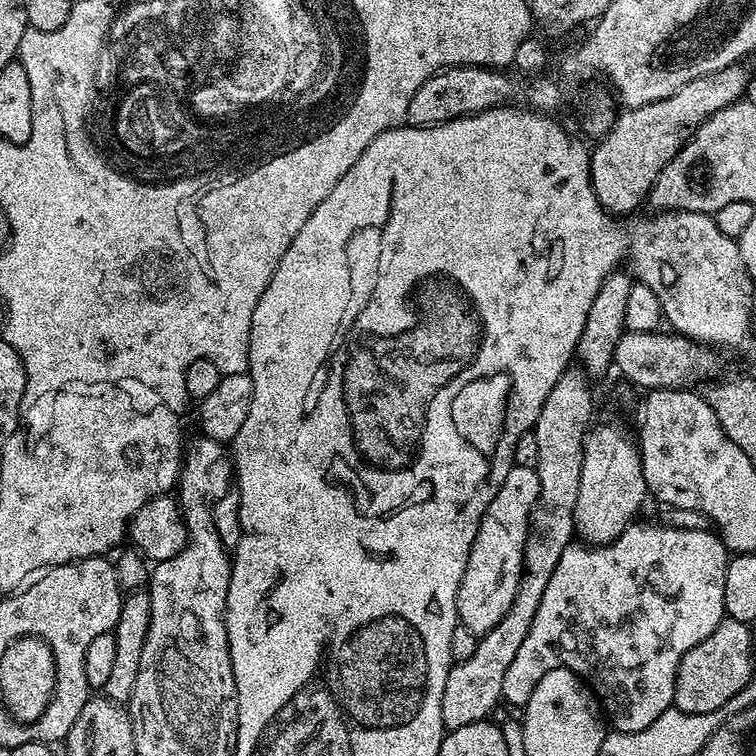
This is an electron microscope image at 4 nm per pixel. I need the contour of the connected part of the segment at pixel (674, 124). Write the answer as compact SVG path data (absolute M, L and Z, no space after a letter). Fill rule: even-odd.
M735 63L714 74L694 78L694 82L686 82L686 86L682 86L682 90L674 90L674 94L670 94L670 98L662 98L658 102L650 102L637 108L624 108L621 116L619 113L613 119L610 131L595 141L596 149L593 147L590 152L590 174L592 175L594 194L609 213L630 214L633 213L630 211L638 207L640 203L643 205L658 174L675 158L683 144L692 137L696 127L709 116L730 106L747 93L750 72L740 67L744 66Z

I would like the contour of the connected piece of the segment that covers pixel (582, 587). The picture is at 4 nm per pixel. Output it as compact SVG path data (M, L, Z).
M633 522L616 540L599 546L589 546L583 542L573 542L562 550L562 558L558 558L558 566L554 566L554 575L546 582L546 594L542 594L542 602L538 602L538 614L534 614L534 622L530 622L530 630L522 641L518 654L514 654L514 662L510 662L506 670L506 678L502 678L502 697L512 704L523 706L527 704L530 694L534 694L534 686L546 674L555 668L569 668L596 694L611 727L617 732L637 732L646 730L654 718L661 716L667 708L673 707L674 682L678 674L678 662L686 654L686 650L694 650L702 638L710 638L720 620L725 619L724 591L726 590L726 570L730 553L724 547L724 541L712 530L682 530L669 528L664 522L659 524L640 524Z

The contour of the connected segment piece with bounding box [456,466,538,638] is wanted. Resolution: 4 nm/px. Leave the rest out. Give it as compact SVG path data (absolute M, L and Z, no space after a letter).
M512 467L506 474L506 482L494 494L478 534L472 543L470 558L466 562L464 577L456 599L456 615L459 623L478 638L494 630L498 622L510 610L518 582L524 575L524 547L528 537L528 521L532 507L538 498L538 474L535 468Z

